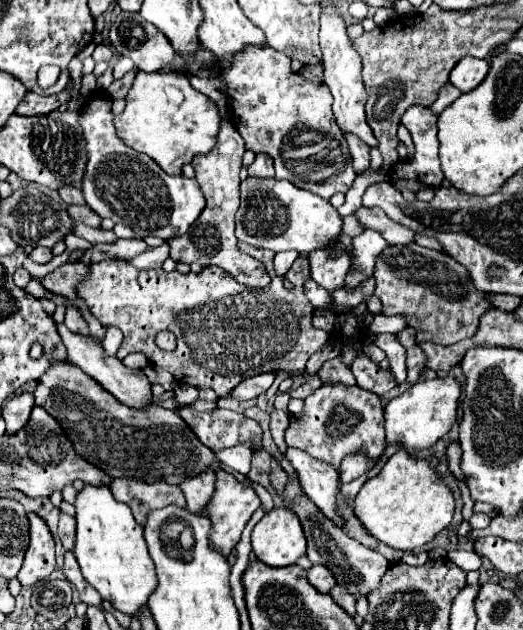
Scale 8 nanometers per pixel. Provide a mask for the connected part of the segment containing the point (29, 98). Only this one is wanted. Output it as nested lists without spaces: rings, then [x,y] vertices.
[[[28,92],[22,100],[22,104],[18,104],[16,114],[20,116],[42,116],[48,114],[56,108],[60,108],[60,104],[64,104],[68,100],[68,92],[60,92],[54,96],[38,96],[34,92]]]

